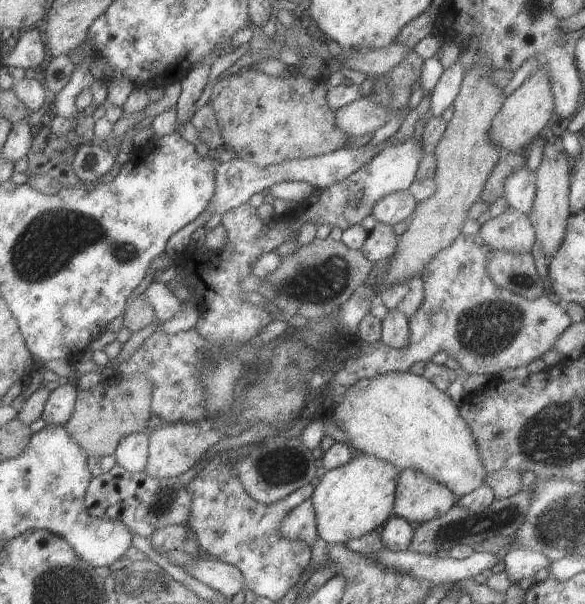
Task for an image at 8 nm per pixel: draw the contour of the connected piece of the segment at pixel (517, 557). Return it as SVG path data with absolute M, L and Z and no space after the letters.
M530 549L511 550L504 555L500 570L503 571L511 584L520 579L531 578L536 571L549 566L551 562L541 552Z

